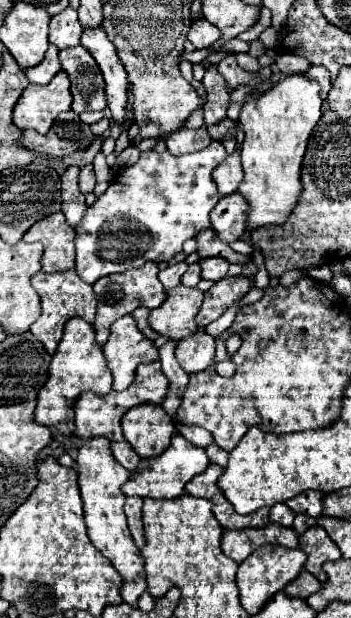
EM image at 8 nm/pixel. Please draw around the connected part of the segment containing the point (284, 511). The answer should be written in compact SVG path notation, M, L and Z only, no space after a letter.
M281 503L281 505L273 505L273 507L271 507L271 515L269 515L269 519L271 519L273 523L283 525L283 527L293 527L295 513L293 513L285 503Z

